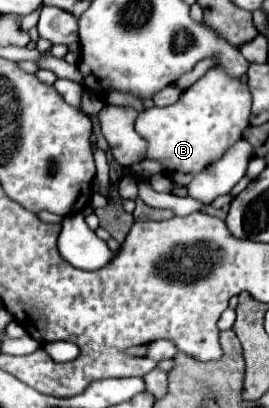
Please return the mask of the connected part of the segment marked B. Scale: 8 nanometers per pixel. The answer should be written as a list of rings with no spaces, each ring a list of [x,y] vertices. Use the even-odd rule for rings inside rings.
[[[216,65],[202,79],[184,89],[176,103],[140,111],[134,129],[148,141],[146,159],[158,161],[170,181],[186,187],[192,179],[184,177],[198,175],[208,165],[216,163],[228,147],[242,139],[244,129],[250,125],[250,105],[252,97],[248,85]]]

